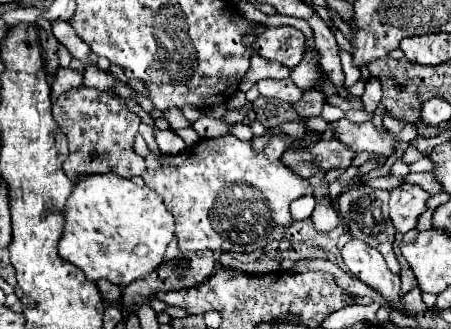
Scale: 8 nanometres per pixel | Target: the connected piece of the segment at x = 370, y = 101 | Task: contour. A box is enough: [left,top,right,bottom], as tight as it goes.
[363,76,381,112]

